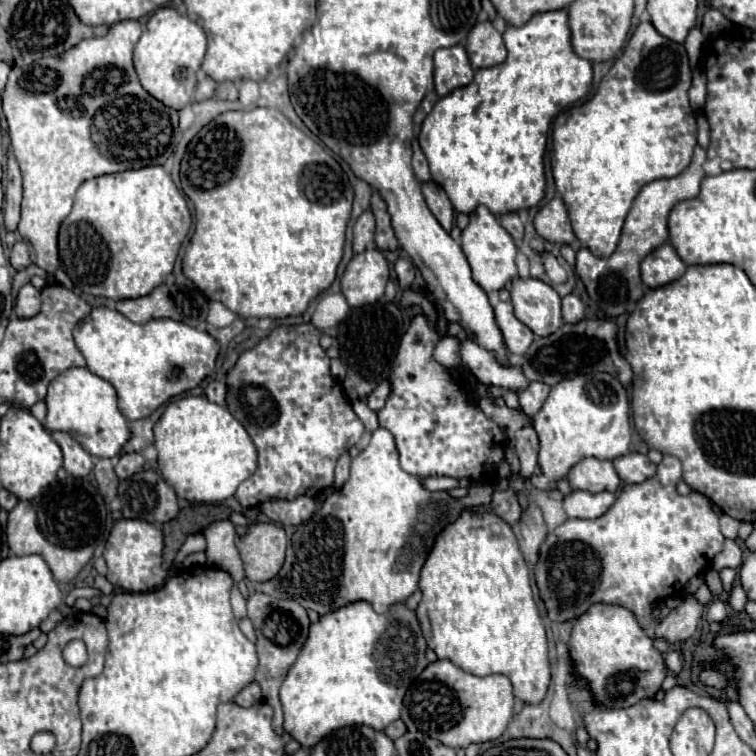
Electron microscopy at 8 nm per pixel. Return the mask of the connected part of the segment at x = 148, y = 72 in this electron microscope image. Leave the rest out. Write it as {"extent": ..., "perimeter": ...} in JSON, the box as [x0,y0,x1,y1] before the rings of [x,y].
{"extent":[135,7,207,109],"perimeter":[[[161,7],[157,9],[151,19],[147,21],[147,27],[135,45],[135,71],[139,75],[139,81],[143,89],[159,99],[165,107],[181,109],[193,101],[195,87],[197,87],[197,71],[201,69],[203,57],[207,49],[207,37],[205,31],[191,21],[189,17],[181,17],[173,7]]]}

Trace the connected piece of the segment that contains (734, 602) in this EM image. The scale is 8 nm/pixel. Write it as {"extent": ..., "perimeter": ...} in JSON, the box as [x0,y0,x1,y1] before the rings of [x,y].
{"extent":[727,583,747,611],"perimeter":[[[739,583],[733,587],[733,591],[731,591],[731,595],[727,597],[727,601],[731,603],[731,607],[733,607],[735,611],[743,611],[743,607],[745,607],[745,603],[747,603],[747,597],[745,597],[745,591],[743,591],[743,587],[741,587]]]}

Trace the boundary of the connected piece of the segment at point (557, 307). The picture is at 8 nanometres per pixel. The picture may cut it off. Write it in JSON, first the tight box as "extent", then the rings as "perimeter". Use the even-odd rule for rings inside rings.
{"extent":[511,277,563,337],"perimeter":[[[515,277],[511,281],[511,303],[515,317],[539,337],[553,335],[563,325],[561,297],[551,285],[539,279],[521,281]]]}

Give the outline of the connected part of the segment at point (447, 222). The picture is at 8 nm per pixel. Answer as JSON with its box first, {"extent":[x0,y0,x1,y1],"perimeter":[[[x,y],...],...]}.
{"extent":[421,181,453,231],"perimeter":[[[433,181],[423,183],[421,189],[423,189],[423,195],[425,195],[427,207],[435,215],[439,225],[445,231],[451,231],[453,229],[453,207],[451,207],[451,201],[447,199],[445,191],[439,185],[435,185]]]}

